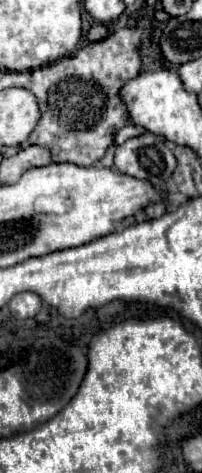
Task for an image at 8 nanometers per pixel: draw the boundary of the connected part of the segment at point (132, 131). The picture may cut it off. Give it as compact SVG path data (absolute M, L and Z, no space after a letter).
M128 123L116 134L114 142L115 144L120 145L126 141L126 139L137 137L140 133L140 129L138 129L134 124Z

